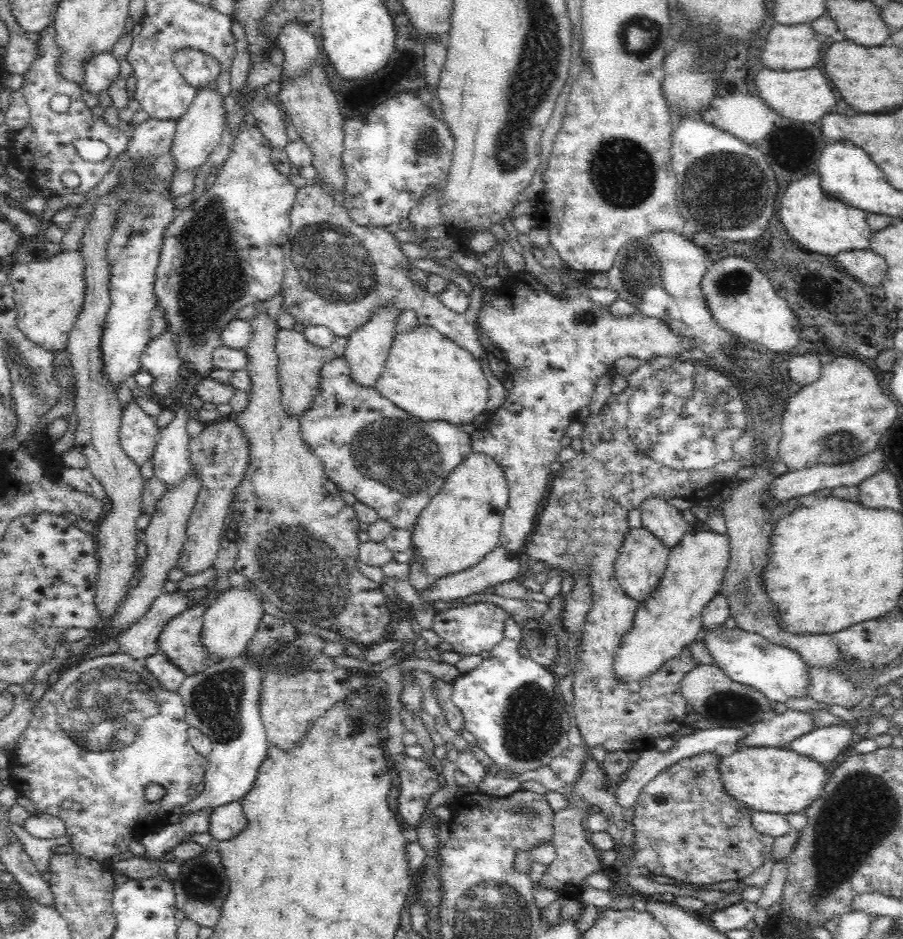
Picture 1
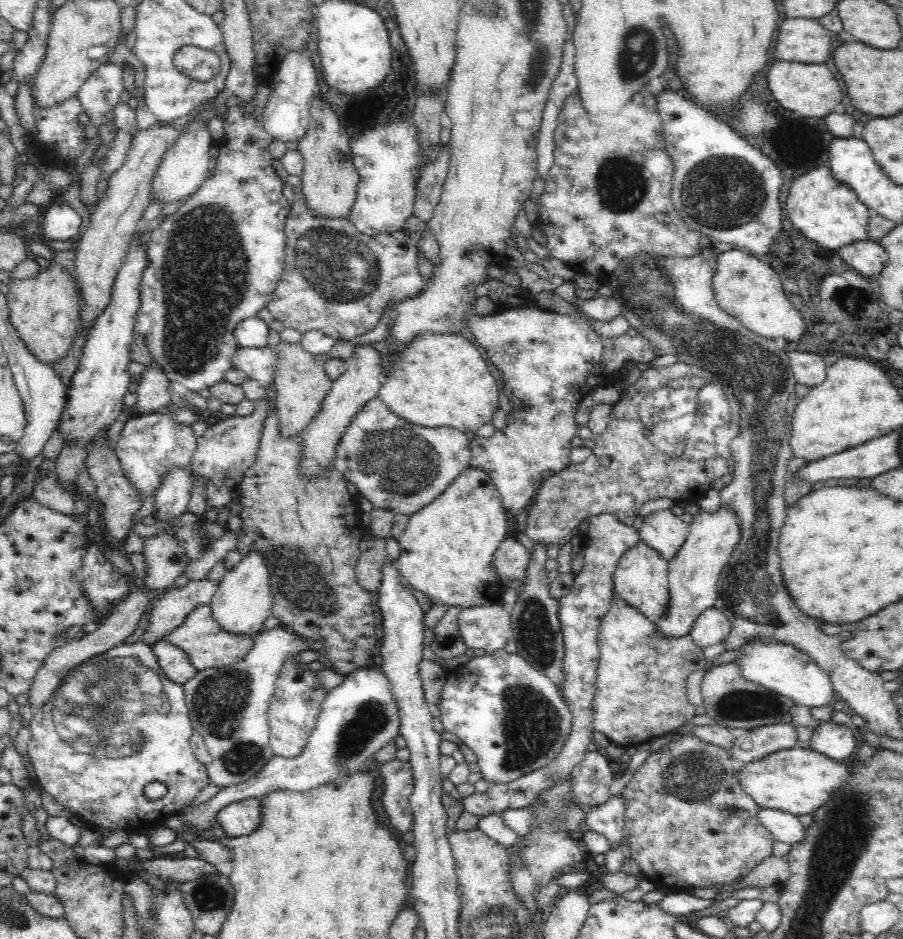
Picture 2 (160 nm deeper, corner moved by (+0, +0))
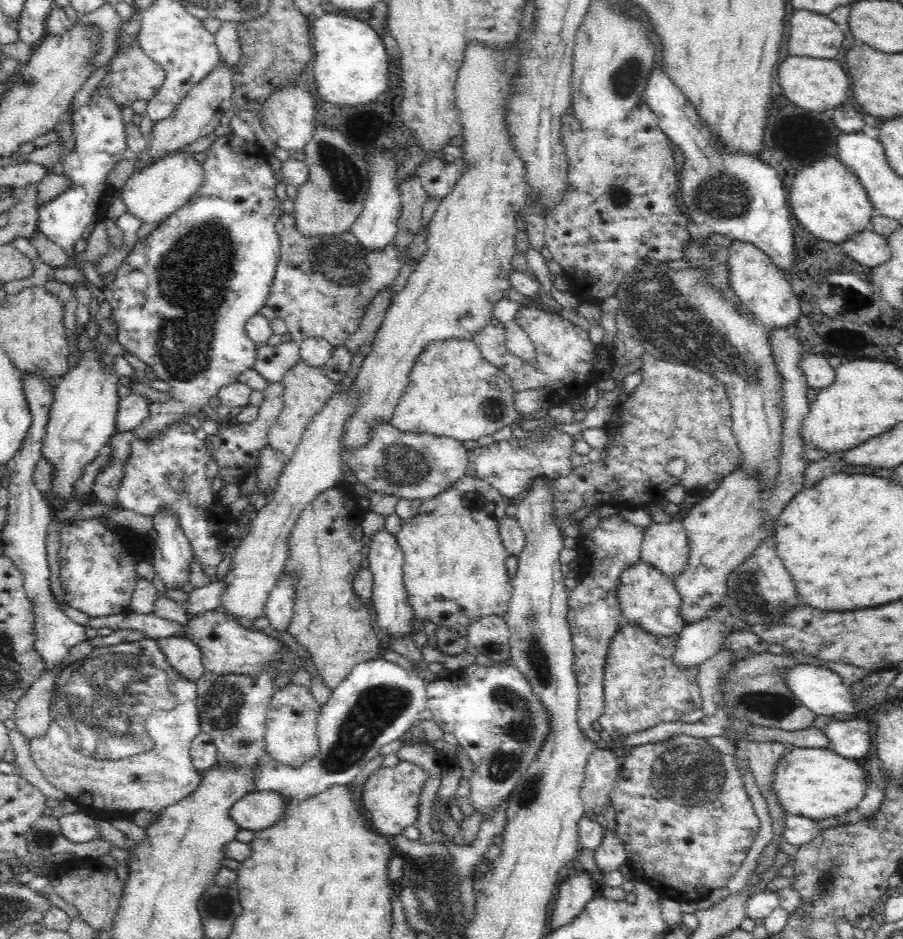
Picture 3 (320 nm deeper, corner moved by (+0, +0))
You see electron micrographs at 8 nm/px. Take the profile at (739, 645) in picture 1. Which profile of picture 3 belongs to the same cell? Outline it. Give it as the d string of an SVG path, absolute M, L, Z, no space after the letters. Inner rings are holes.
M810 664L791 667L790 670L786 671L785 684L791 690L791 693L815 715L847 714L852 716L856 711L857 698L853 694L851 685L846 685L838 674L825 667L817 668Z

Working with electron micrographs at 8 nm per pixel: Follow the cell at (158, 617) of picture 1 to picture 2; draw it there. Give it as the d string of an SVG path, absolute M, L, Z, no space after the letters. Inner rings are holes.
M208 578L191 580L179 589L168 588L155 603L150 612L150 624L142 635L142 640L153 646L178 628L184 619L198 606L208 606L218 590L218 583Z

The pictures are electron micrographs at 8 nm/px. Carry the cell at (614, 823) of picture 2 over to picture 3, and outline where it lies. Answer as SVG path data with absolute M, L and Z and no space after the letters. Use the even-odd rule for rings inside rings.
M616 834L604 835L601 843L593 851L599 878L612 871L626 870L628 853L624 850L624 845Z

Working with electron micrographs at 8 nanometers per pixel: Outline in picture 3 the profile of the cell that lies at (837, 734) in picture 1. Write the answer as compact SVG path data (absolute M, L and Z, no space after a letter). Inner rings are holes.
M851 716L843 721L831 722L824 727L823 734L829 738L830 745L833 746L832 749L838 756L850 760L856 761L858 758L864 758L872 750L871 726L866 719Z

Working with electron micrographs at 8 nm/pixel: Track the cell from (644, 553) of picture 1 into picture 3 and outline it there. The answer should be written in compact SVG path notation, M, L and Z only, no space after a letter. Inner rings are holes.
M642 560L622 571L619 576L617 599L626 623L636 625L650 634L662 637L677 635L687 624L681 617L682 601L674 581Z

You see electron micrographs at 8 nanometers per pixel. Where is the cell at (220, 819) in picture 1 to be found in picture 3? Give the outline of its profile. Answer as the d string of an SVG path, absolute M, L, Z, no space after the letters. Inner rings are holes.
M255 790L237 800L231 808L236 824L248 830L263 831L286 814L286 796L273 790Z

